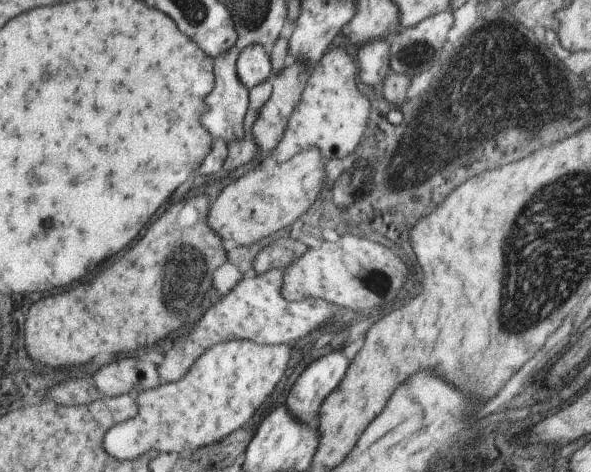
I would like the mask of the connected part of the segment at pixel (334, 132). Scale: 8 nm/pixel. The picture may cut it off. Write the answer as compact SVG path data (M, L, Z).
M334 48L324 53L314 65L299 103L289 118L284 136L267 158L272 163L289 161L302 151L317 148L325 161L343 159L353 153L367 129L371 104L355 83L357 65L344 48Z

